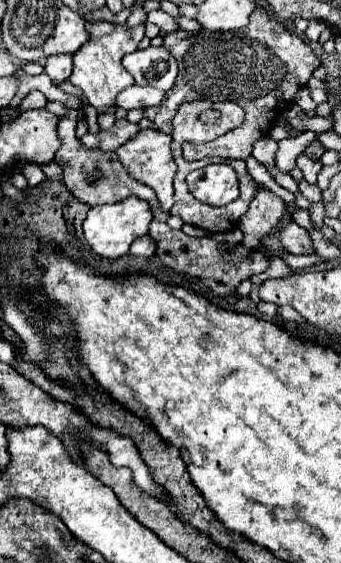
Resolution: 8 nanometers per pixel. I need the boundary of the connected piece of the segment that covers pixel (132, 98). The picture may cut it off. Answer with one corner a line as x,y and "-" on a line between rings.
132,85
132,87
126,87
118,99
116,99
116,105
122,107
122,109
142,109
142,107
154,107
154,105
160,105
164,101
166,93
162,93
160,89
154,89
150,85
146,87
140,87
140,85

